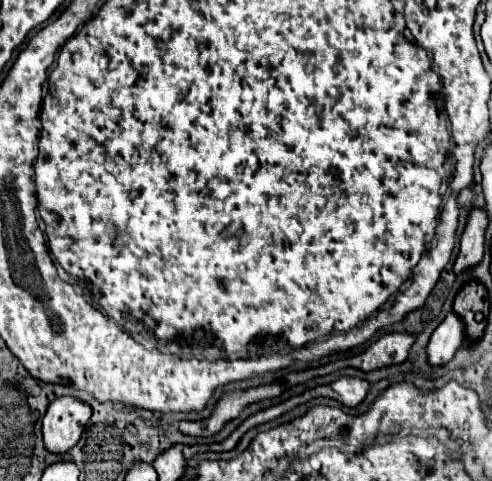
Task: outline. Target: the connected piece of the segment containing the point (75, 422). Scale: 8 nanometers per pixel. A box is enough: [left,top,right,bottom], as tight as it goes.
[42,397,92,453]

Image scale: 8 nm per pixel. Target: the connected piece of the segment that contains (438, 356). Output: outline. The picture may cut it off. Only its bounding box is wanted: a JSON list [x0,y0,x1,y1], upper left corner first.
[426,313,464,367]

